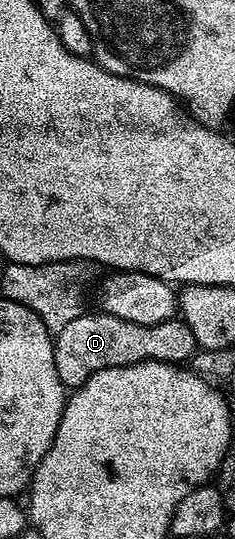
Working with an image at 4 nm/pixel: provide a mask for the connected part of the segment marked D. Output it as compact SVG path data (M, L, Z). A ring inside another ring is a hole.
M85 311L55 333L52 349L54 366L65 389L75 390L88 381L98 370L124 368L143 360L164 360L167 364L191 361L198 345L190 326L183 319L173 318L154 326L142 326L138 322L126 322L126 318L114 318L108 312Z

